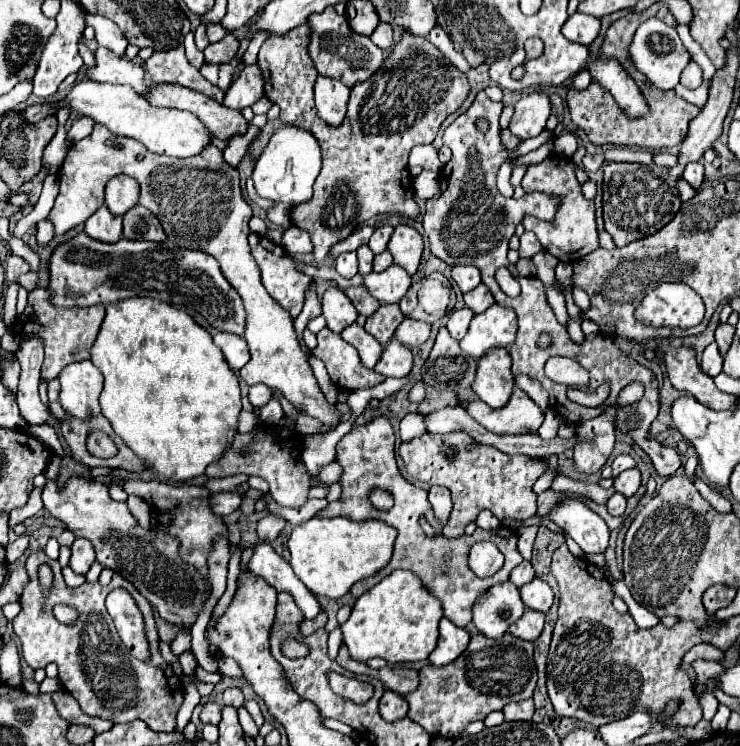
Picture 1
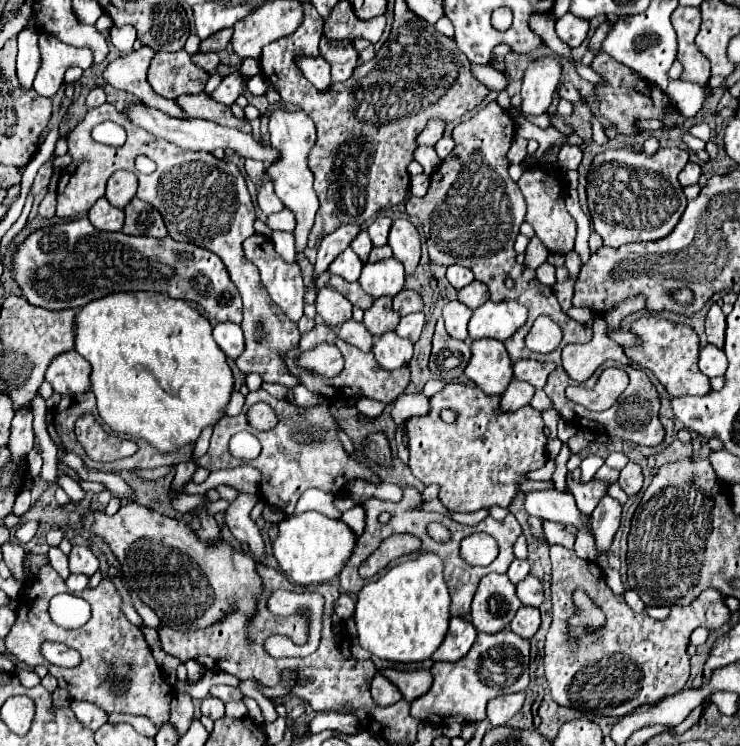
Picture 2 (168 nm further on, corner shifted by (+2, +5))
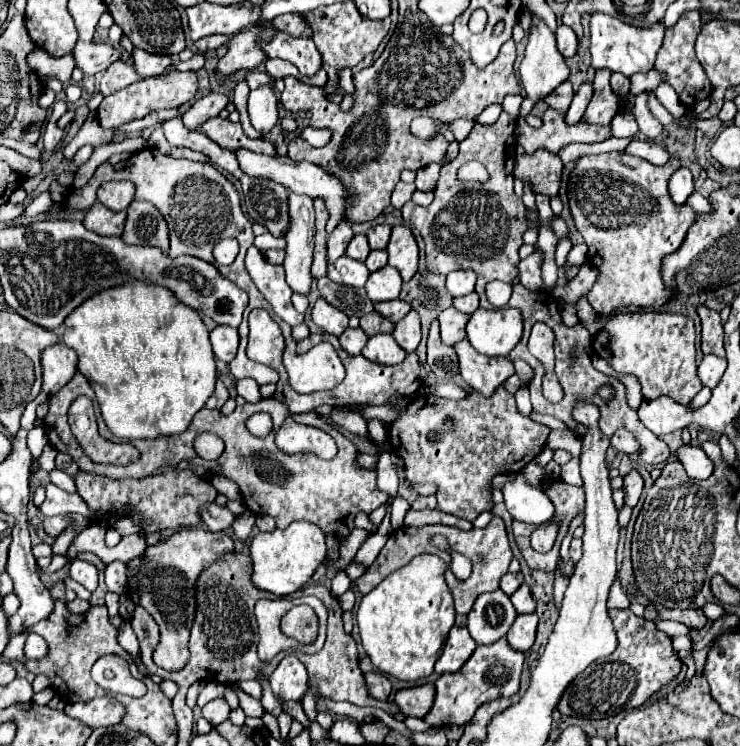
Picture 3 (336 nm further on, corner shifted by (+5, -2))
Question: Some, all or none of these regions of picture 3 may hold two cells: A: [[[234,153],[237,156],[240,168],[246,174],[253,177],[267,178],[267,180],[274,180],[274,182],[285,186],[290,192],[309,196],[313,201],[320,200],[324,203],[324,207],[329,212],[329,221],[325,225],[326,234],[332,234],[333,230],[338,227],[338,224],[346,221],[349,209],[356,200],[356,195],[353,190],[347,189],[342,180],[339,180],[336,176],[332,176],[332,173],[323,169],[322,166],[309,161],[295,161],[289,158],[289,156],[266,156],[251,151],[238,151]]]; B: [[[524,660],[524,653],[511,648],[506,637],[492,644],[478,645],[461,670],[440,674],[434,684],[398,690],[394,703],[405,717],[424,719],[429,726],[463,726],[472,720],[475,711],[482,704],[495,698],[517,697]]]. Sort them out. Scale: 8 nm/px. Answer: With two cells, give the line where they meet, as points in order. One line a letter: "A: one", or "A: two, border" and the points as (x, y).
A: one
B: two, border (434, 684), (434, 700), (424, 719)

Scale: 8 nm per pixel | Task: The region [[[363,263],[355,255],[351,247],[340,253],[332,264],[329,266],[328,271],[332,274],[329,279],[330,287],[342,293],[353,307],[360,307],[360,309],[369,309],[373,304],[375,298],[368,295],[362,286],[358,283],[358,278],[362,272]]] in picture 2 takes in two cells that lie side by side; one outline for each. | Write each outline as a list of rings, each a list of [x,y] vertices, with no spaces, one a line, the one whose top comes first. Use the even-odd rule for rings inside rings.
[[[347,247],[344,252],[340,253],[339,257],[332,261],[328,271],[333,275],[343,277],[345,281],[358,282],[362,268],[363,263],[358,258],[358,255],[355,255],[351,247]]]
[[[333,274],[330,276],[329,281],[330,287],[342,293],[352,303],[353,307],[360,307],[360,309],[366,310],[374,304],[375,298],[362,290],[362,286],[358,282],[345,281],[343,277]]]

